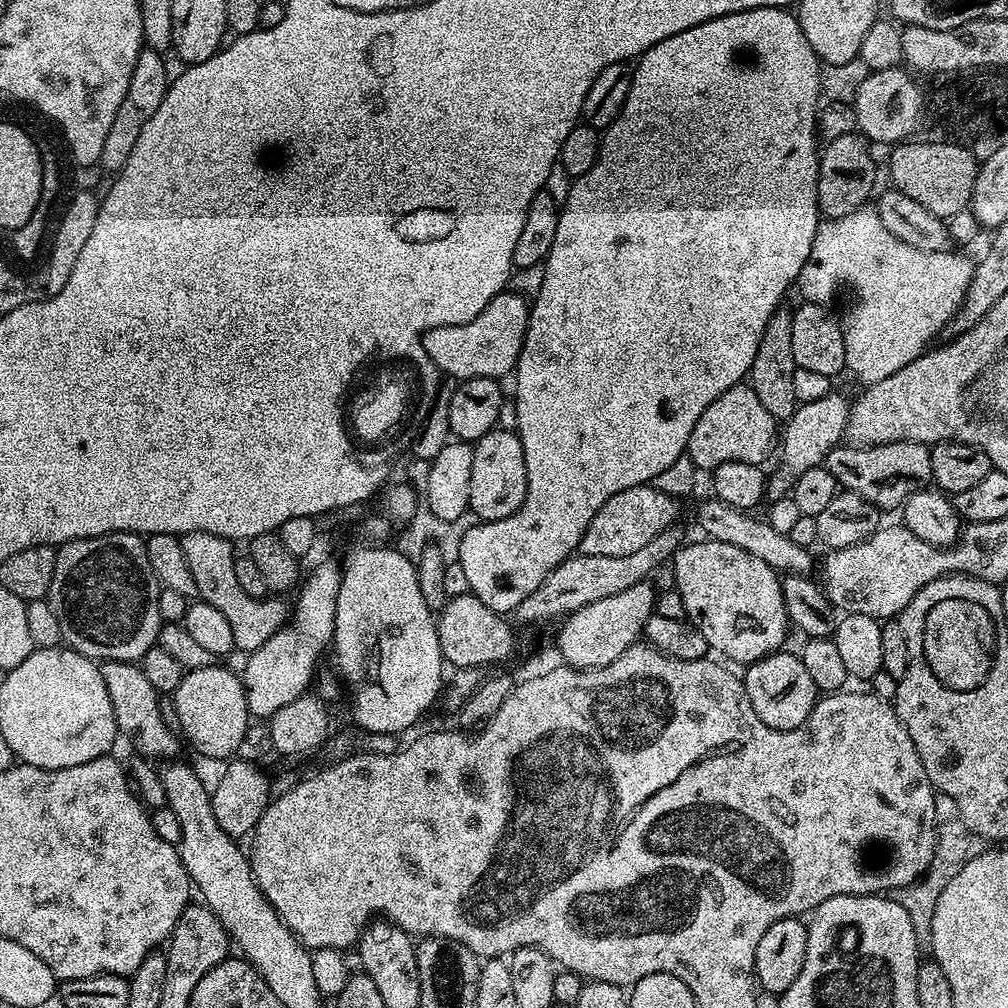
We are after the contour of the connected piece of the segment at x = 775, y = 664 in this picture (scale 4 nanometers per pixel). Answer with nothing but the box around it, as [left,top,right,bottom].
[743,650,818,730]

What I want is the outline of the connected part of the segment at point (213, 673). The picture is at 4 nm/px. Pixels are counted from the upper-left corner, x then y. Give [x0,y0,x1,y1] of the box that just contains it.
[174,666,250,761]

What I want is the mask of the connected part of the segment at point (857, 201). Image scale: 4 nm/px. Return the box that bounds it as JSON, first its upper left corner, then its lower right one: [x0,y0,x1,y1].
[818,132,876,220]

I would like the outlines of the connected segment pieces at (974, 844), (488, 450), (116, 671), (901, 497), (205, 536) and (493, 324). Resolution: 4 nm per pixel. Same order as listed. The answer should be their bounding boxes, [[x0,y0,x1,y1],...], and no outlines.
[[890,794,986,942],[468,427,528,522],[100,660,182,762],[822,442,932,509],[180,532,290,653],[424,290,529,382]]

